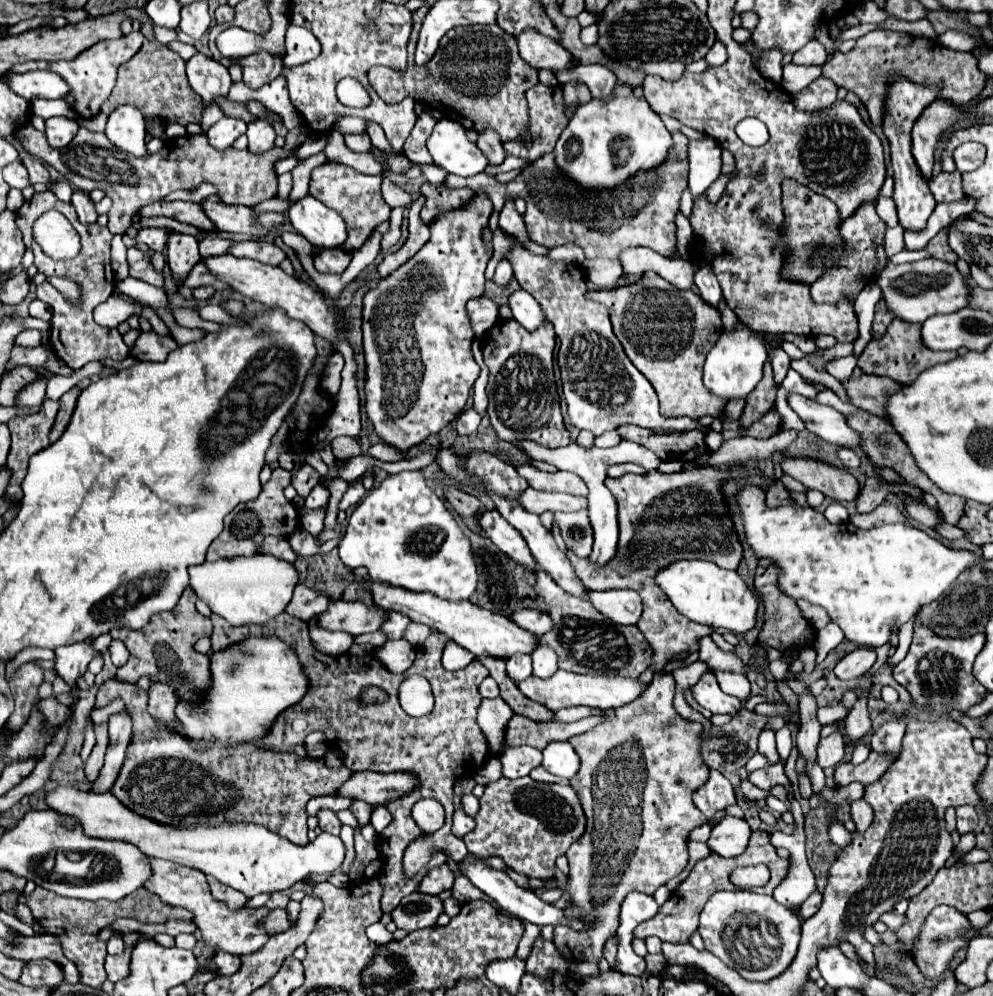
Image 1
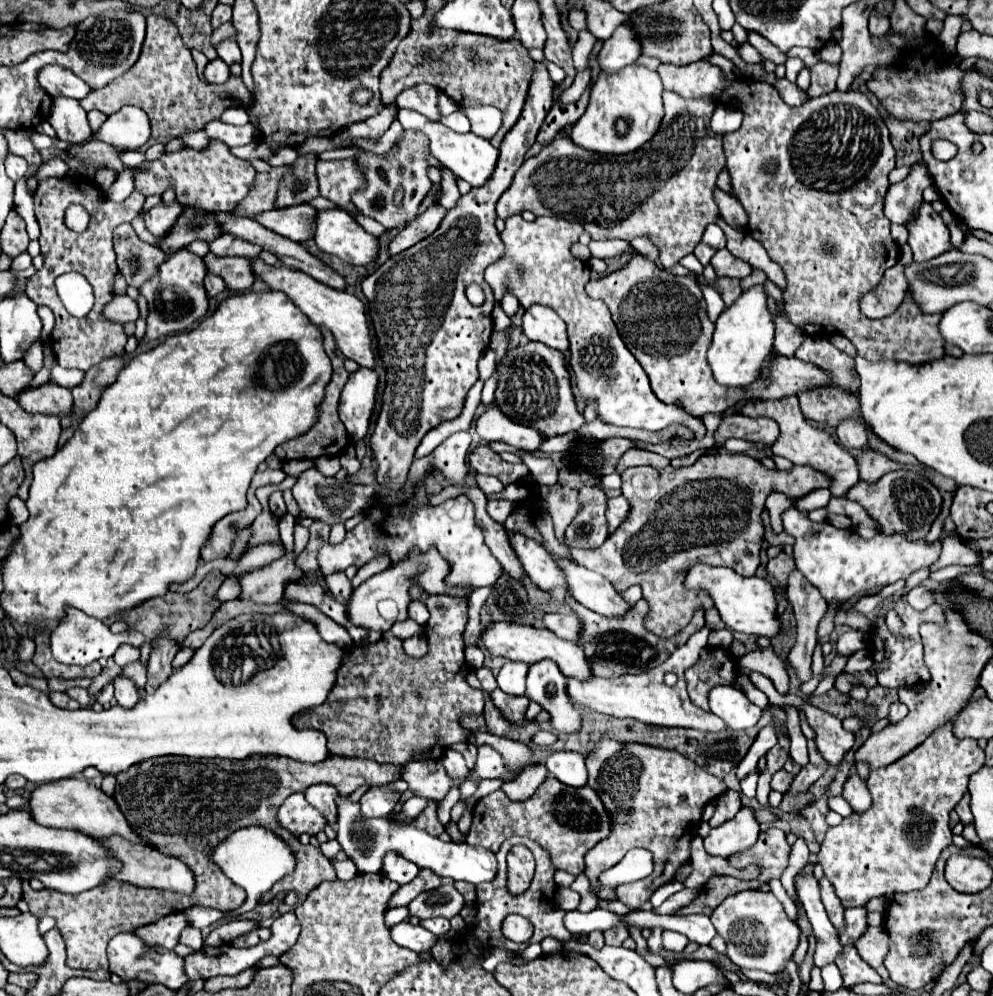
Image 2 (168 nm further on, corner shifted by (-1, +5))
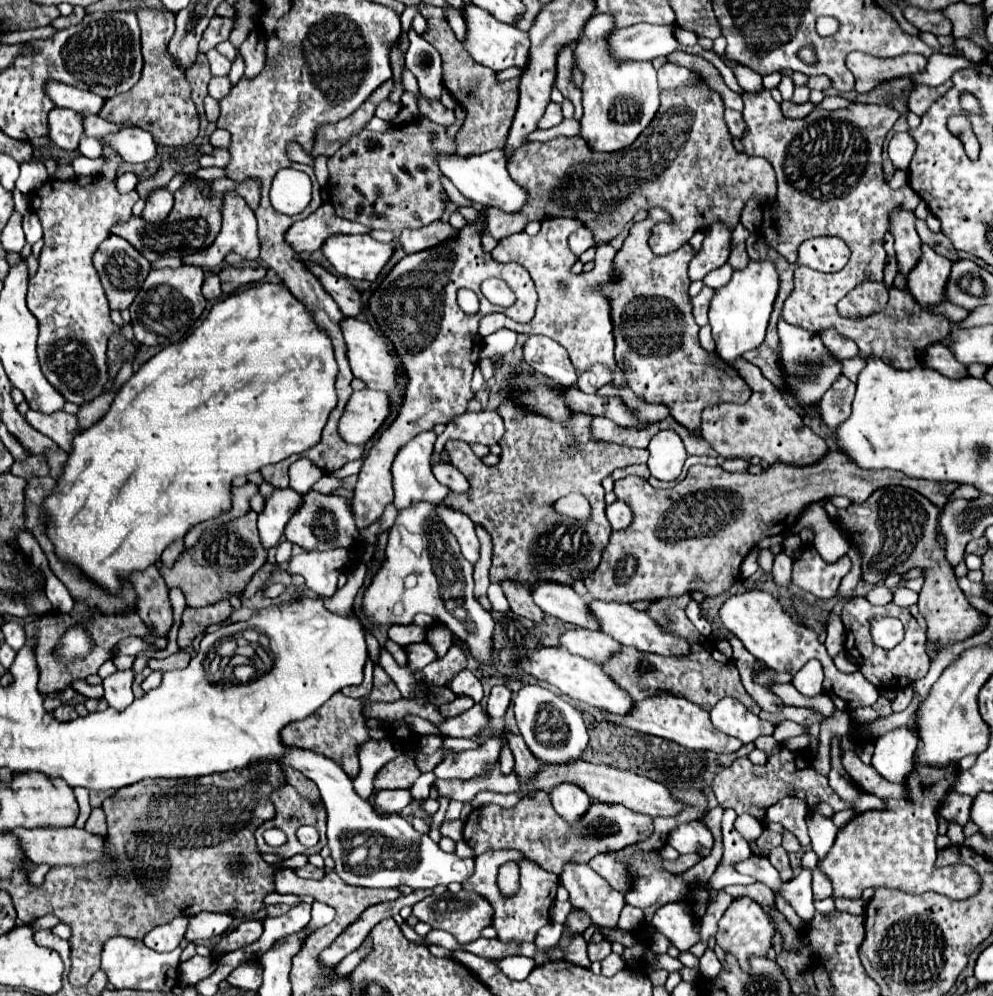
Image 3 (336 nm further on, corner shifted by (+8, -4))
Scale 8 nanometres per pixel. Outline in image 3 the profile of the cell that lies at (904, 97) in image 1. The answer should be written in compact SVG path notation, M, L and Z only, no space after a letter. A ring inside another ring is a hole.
M923 245L923 257L909 275L909 293L921 307L935 307L945 301L945 285L951 273L951 261Z

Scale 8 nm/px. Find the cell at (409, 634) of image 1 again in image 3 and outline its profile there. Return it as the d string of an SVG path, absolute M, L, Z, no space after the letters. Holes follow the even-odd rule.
M415 623L411 625L393 625L389 629L389 639L399 643L401 647L407 647L411 643L419 643L419 641L425 641L425 629L423 627L417 627Z

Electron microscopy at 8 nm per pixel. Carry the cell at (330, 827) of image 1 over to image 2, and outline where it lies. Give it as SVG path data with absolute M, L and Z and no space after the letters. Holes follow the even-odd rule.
M314 784L304 792L306 800L320 810L320 814L324 814L324 818L328 820L330 826L336 826L336 818L338 818L338 806L336 806L336 788L328 786L328 784Z

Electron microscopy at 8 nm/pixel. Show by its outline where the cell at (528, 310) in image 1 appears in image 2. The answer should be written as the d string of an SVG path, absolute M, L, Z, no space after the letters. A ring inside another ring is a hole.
M532 304L522 314L522 328L528 340L538 340L548 346L554 346L560 352L568 350L566 324L564 320L548 306Z

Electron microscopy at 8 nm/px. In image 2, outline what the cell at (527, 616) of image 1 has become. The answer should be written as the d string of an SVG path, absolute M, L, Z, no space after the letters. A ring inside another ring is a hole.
M544 614L542 618L544 628L552 630L554 634L558 634L564 640L578 640L580 634L580 620L574 614Z

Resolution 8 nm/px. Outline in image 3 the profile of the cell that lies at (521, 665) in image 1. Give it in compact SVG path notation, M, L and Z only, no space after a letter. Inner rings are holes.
M493 687L487 701L487 715L491 719L499 719L505 715L511 701L511 691L507 687Z

